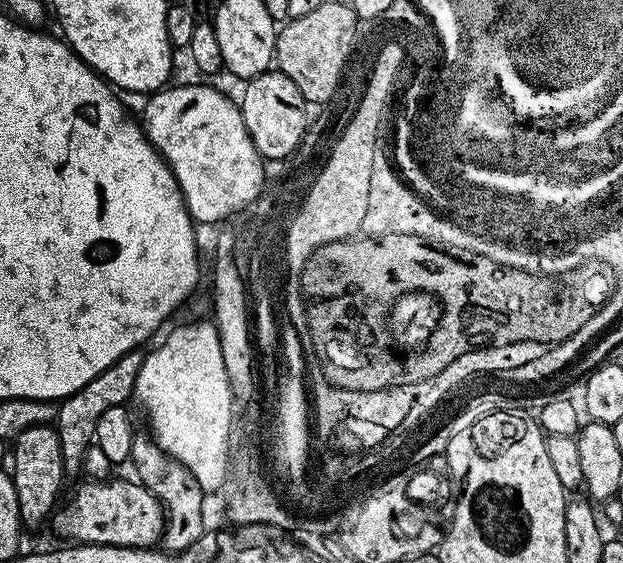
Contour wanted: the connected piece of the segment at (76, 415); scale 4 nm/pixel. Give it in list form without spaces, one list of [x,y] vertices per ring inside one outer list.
[[[136,350],[127,352],[113,366],[101,370],[97,378],[93,378],[81,390],[77,390],[72,396],[64,396],[58,405],[57,414],[53,427],[59,435],[61,442],[61,454],[63,455],[63,471],[68,477],[80,475],[83,472],[83,459],[87,449],[95,442],[95,431],[97,430],[97,418],[105,414],[105,410],[113,410],[118,404],[126,405],[135,395],[137,386],[137,374],[141,374],[144,353]]]

